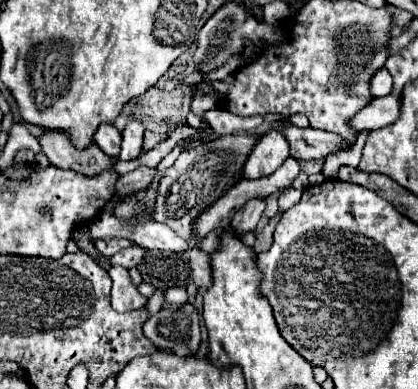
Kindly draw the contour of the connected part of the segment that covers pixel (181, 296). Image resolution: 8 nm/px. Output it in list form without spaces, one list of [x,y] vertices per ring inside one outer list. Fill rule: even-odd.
[[[173,287],[173,289],[169,289],[169,291],[167,291],[165,299],[167,299],[167,303],[181,305],[181,303],[185,303],[185,301],[187,301],[187,291],[185,291],[183,287]]]

